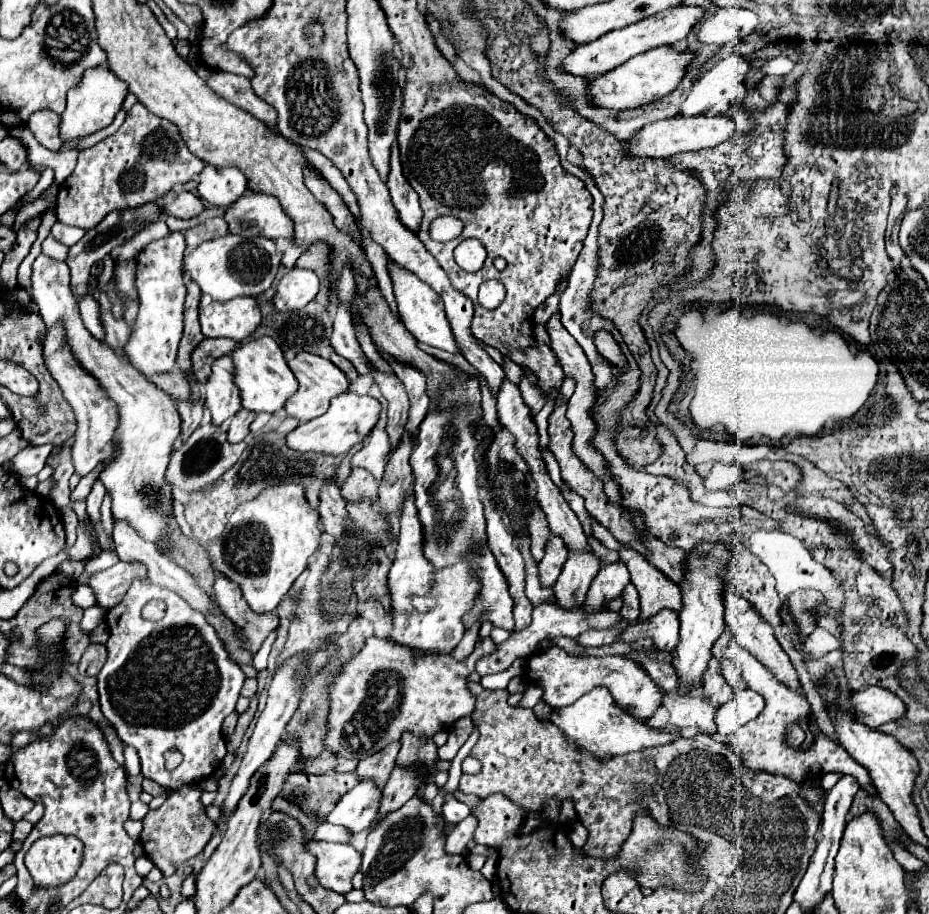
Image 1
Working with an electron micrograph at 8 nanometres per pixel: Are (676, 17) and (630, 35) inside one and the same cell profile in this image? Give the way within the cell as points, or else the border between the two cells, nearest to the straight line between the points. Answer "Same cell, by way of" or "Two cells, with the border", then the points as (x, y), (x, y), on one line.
Same cell, by way of (661, 26)

